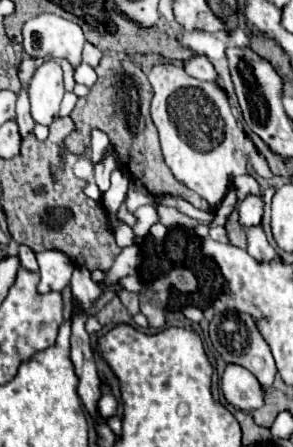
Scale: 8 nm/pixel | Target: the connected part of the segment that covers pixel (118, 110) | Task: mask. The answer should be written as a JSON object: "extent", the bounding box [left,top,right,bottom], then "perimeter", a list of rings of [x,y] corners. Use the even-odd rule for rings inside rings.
{"extent":[63,54,209,212],"perimeter":[[[103,54],[95,72],[99,76],[95,86],[91,88],[91,92],[85,98],[77,100],[77,104],[71,112],[71,118],[77,126],[77,130],[67,136],[63,148],[73,152],[73,154],[81,154],[89,146],[91,128],[101,128],[109,136],[111,144],[115,146],[115,152],[119,154],[121,166],[125,170],[129,170],[135,178],[139,178],[153,196],[163,196],[163,194],[181,196],[187,202],[191,202],[195,208],[201,208],[207,212],[209,204],[203,198],[199,198],[195,192],[187,190],[187,186],[177,182],[175,176],[171,174],[171,170],[163,162],[163,154],[159,150],[157,130],[155,130],[155,124],[151,122],[151,116],[149,116],[151,84],[147,80],[145,72],[141,70],[141,66],[137,66],[135,62],[125,60],[125,58],[121,60],[121,56]]]}

